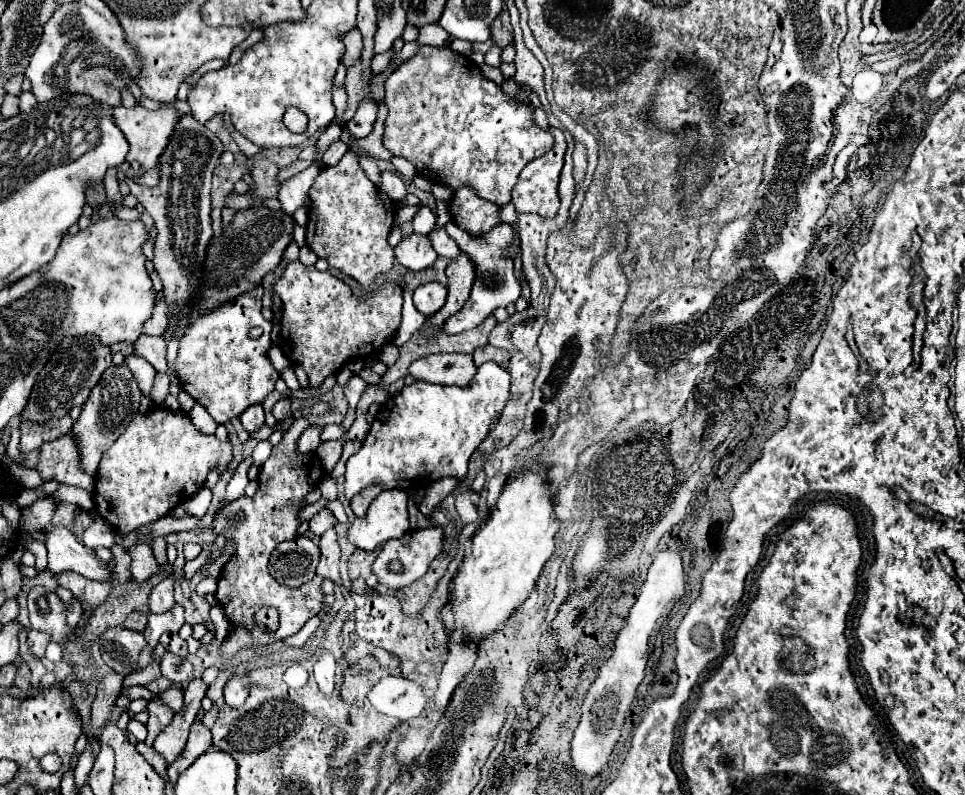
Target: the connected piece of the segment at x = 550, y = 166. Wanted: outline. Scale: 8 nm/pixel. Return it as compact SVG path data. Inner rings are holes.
M536 108L533 114L535 123L543 128L549 130L555 138L555 146L541 158L537 160L531 160L523 170L521 170L521 176L515 184L515 210L517 214L523 214L523 212L533 212L533 214L539 214L539 216L555 216L557 214L557 208L559 208L559 196L557 196L557 184L559 184L559 174L561 174L561 168L563 168L563 154L565 154L565 136L561 130L551 127L548 124L546 113L542 108Z

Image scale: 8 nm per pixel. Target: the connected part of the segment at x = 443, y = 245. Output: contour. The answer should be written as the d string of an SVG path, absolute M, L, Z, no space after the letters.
M445 226L433 228L433 230L429 232L429 240L431 240L431 244L433 244L433 248L435 248L435 252L437 252L439 256L445 256L445 258L449 258L449 260L459 256L459 248L457 248L457 244L447 236Z

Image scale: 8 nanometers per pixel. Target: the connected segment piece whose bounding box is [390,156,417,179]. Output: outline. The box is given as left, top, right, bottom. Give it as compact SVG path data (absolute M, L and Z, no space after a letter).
M393 156L390 161L401 175L410 179L413 179L417 175L417 170L415 170L413 164L411 164L408 160Z

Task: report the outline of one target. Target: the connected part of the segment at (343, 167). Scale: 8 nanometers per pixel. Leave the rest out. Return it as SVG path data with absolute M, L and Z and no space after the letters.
M349 150L339 164L335 166L323 166L319 176L315 178L315 184L309 190L311 206L308 212L309 222L306 225L306 243L309 248L323 260L329 262L331 268L337 268L339 272L355 278L363 288L369 288L377 276L385 274L393 266L393 248L387 244L387 236L393 228L393 212L395 204L389 196L385 196L363 172L359 166L359 154Z

